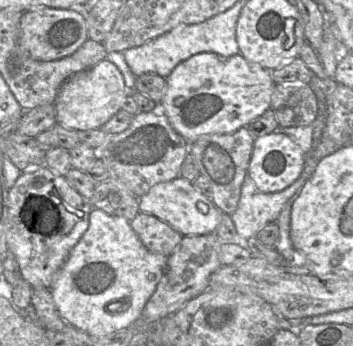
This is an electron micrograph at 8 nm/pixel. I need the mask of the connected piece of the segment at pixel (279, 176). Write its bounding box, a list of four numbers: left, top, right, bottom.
[248,131,305,193]

